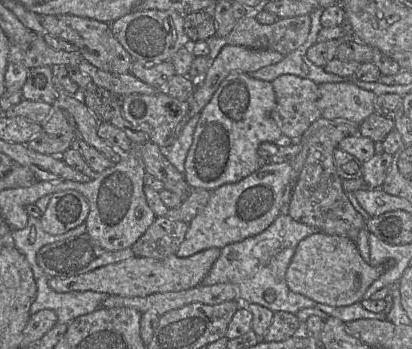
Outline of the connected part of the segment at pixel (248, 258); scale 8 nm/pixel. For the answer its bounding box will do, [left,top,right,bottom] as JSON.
[199,211,387,323]

